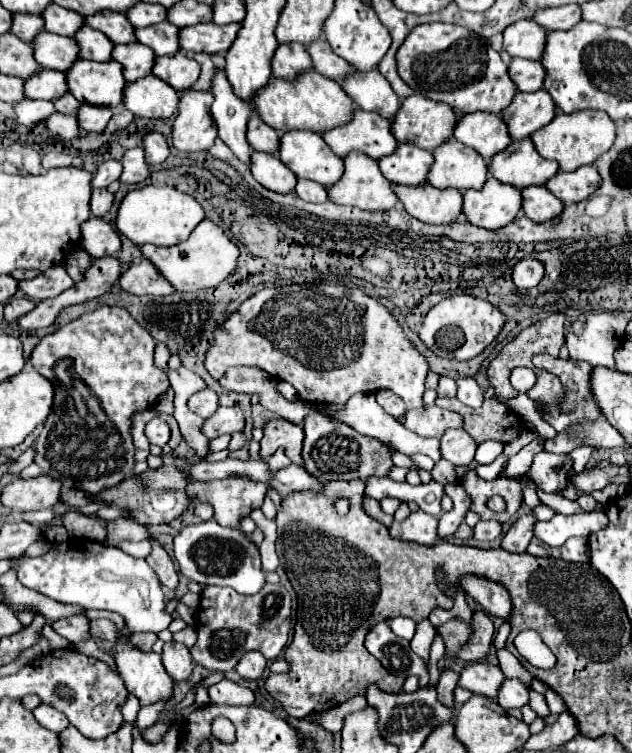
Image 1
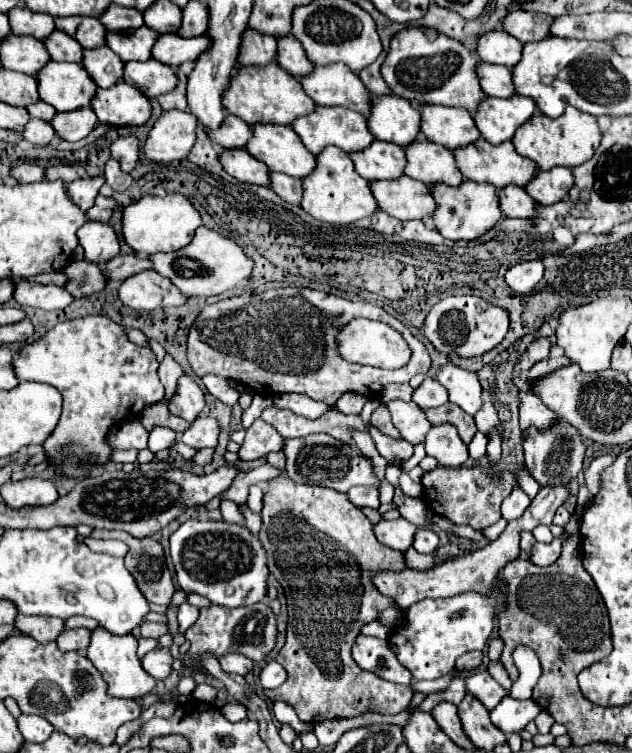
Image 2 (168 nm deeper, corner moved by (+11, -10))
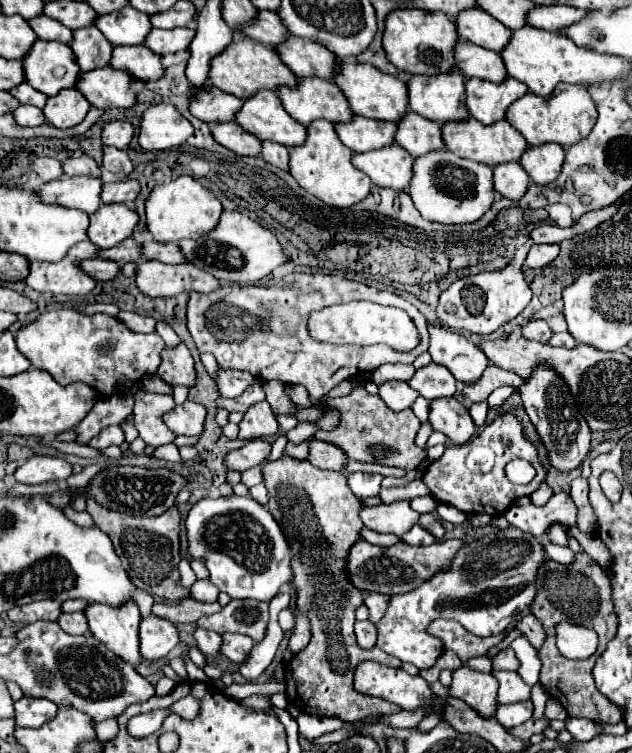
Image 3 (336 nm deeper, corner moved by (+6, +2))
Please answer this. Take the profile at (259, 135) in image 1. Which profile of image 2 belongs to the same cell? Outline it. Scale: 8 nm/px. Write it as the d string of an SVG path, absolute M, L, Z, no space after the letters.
M227 115L225 125L221 125L217 133L209 133L209 137L215 139L225 149L243 149L247 141L253 137L253 127L233 115Z

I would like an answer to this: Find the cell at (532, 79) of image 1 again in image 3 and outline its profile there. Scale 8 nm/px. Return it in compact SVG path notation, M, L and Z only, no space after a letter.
M462 39L454 45L454 67L464 77L478 77L486 81L502 81L502 77L506 77L502 57L498 57L498 53L470 45Z

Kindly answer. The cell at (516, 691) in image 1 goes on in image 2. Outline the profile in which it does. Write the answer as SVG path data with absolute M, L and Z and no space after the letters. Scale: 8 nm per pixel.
M507 695L491 711L491 721L503 733L515 733L515 731L523 729L529 721L533 721L539 713L541 713L541 707L533 699L519 701L519 699L513 699L511 695Z

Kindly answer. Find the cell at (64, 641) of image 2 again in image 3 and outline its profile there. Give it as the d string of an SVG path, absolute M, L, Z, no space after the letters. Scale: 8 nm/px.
M76 611L76 613L62 613L58 617L58 625L70 633L70 635L86 635L88 633L88 621L86 615Z

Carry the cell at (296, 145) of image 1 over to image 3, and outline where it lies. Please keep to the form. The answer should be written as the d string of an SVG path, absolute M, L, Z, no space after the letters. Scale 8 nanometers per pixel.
M260 89L254 97L246 99L240 111L236 113L236 123L258 139L278 141L286 147L302 145L304 127L298 125L278 101L278 95L268 89Z

